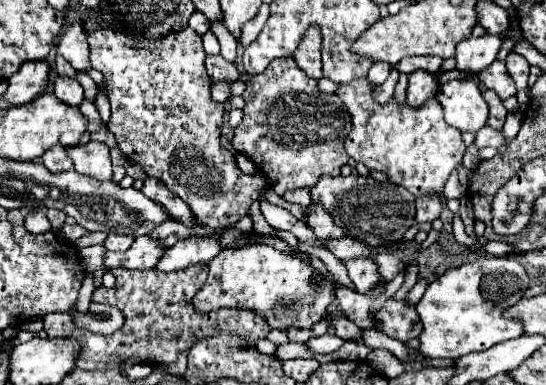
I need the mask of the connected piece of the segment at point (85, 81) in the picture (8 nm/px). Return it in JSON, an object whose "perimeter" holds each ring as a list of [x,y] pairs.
{"perimeter":[[[75,71],[77,73],[77,81],[83,85],[83,89],[85,89],[85,95],[93,101],[95,99],[95,93],[97,93],[97,85],[95,85],[95,81],[87,75],[87,71]]]}

